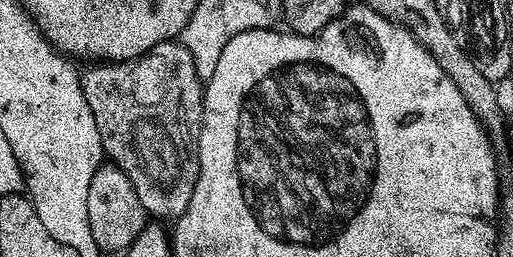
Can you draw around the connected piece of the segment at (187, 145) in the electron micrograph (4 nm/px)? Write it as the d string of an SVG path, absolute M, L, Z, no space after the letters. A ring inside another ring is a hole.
M174 40L159 44L148 54L141 58L132 58L129 62L101 62L90 66L93 67L80 75L81 84L83 95L87 98L88 107L91 108L91 114L94 116L95 125L99 130L99 136L102 137L104 157L130 178L130 182L135 188L135 195L139 196L139 203L141 203L147 215L153 218L155 216L157 218L154 219L157 220L180 218L184 214L187 204L191 204L191 196L195 192L195 184L199 180L197 145L199 144L199 132L201 131L201 119L203 117L203 80L195 70L195 60L191 60L191 52L187 52L187 48L182 46L180 41Z

